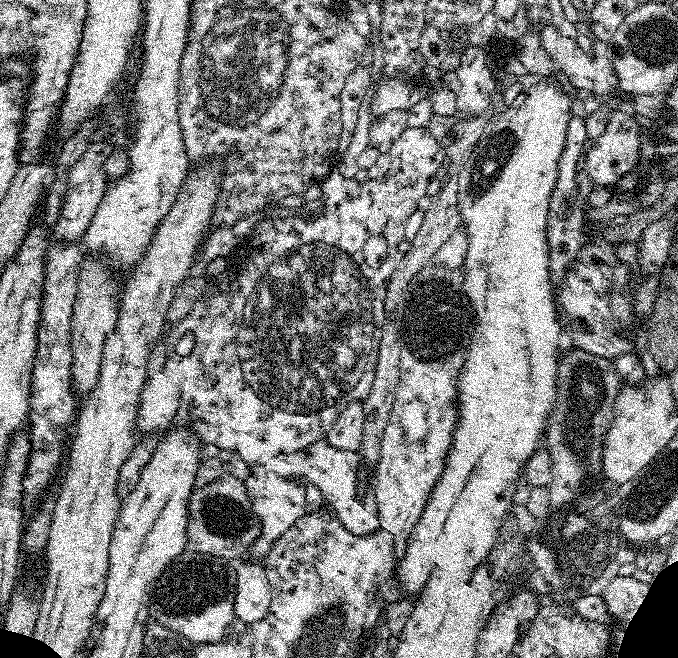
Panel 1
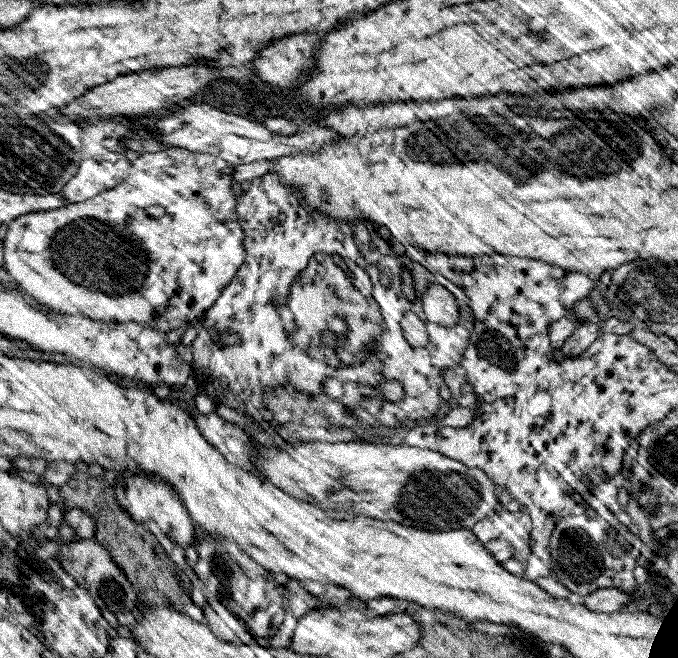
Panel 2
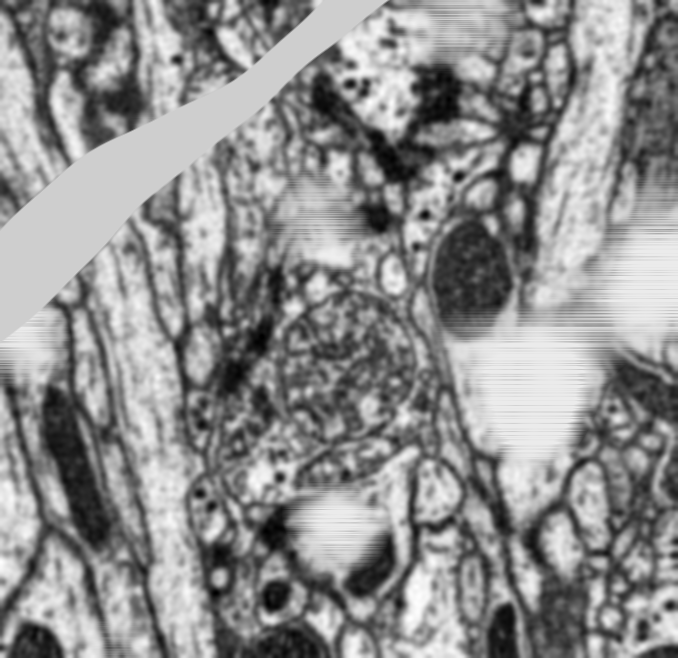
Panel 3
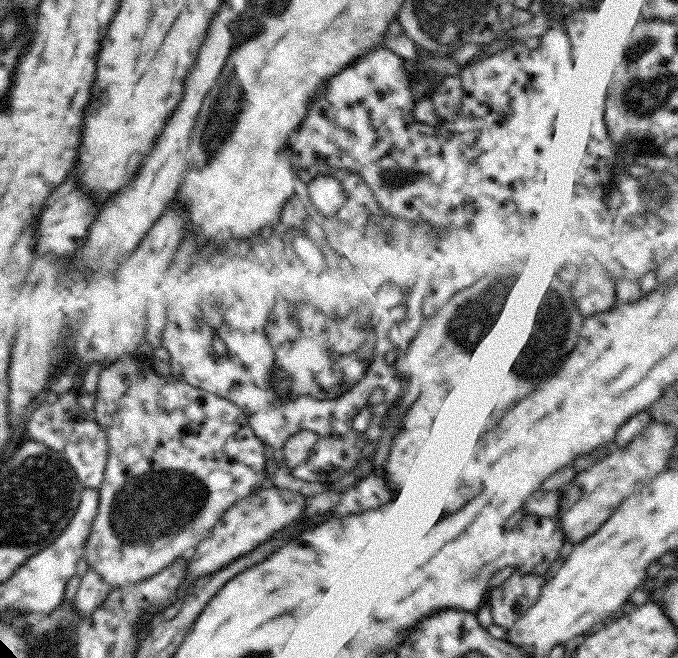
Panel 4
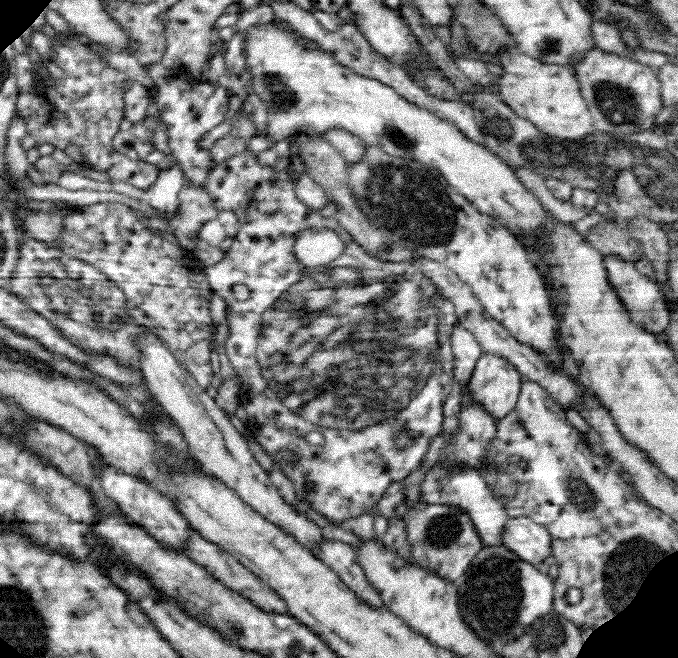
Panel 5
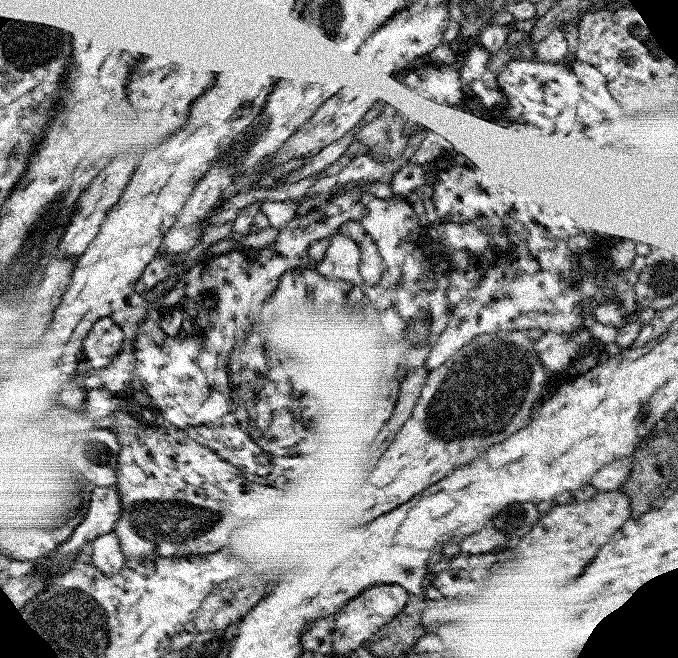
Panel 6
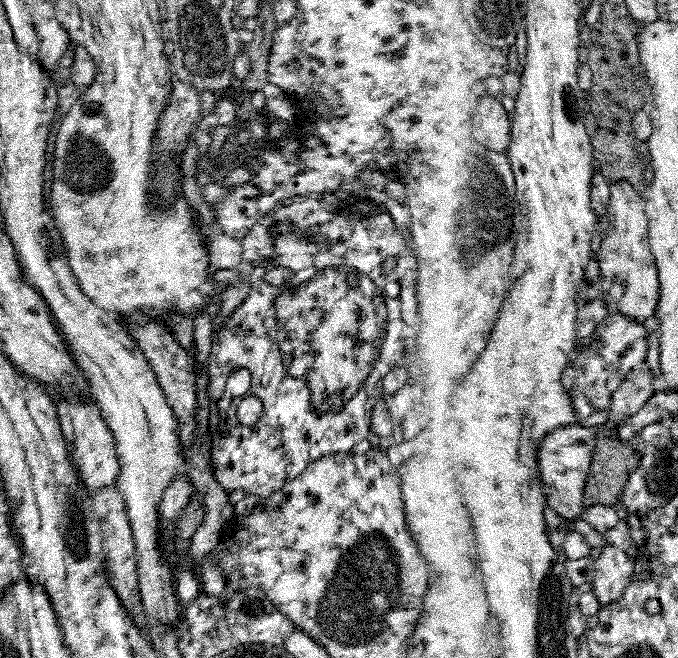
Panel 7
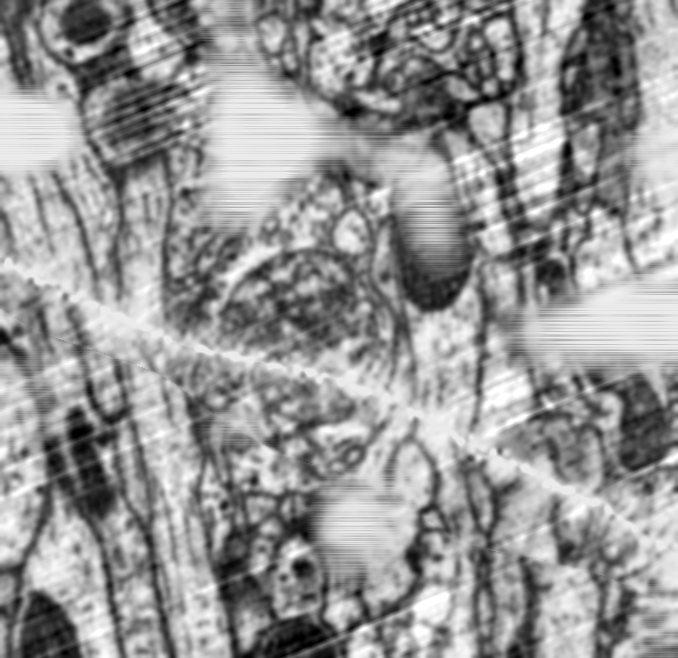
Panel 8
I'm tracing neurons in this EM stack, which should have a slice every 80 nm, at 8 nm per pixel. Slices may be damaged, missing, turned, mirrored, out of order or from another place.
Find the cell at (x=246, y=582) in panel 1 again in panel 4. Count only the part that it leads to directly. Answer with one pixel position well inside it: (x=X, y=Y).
(x=93, y=591)

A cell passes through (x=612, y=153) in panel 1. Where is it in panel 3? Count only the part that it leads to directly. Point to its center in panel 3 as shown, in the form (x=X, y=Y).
(x=557, y=62)

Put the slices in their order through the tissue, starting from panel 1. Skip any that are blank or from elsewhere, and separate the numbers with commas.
1, 5, 8, 3, 6, 7, 4, 2

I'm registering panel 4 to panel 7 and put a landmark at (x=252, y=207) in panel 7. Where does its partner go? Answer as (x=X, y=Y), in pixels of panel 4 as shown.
(x=330, y=152)

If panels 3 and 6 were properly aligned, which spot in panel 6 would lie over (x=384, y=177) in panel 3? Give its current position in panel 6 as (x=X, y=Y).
(x=491, y=247)

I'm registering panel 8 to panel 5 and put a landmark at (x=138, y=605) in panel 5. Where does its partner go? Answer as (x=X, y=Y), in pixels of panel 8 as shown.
(x=41, y=414)

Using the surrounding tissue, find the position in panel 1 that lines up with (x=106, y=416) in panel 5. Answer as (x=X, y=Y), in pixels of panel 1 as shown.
(x=131, y=140)

